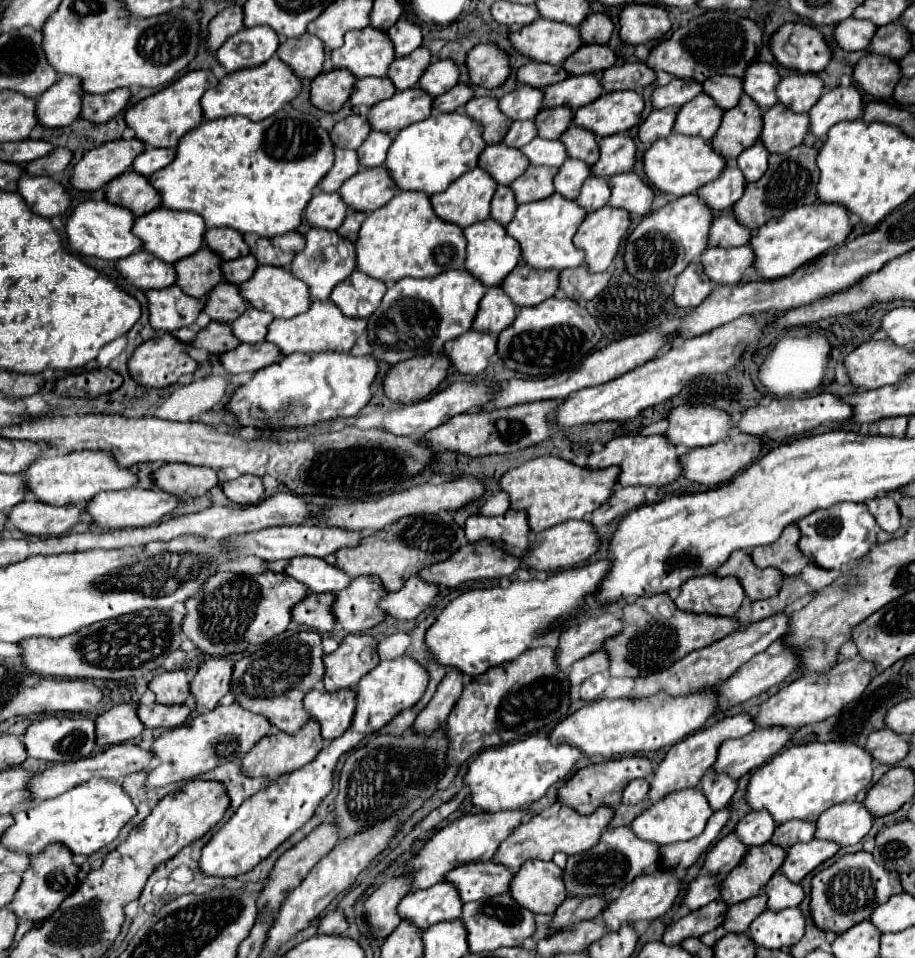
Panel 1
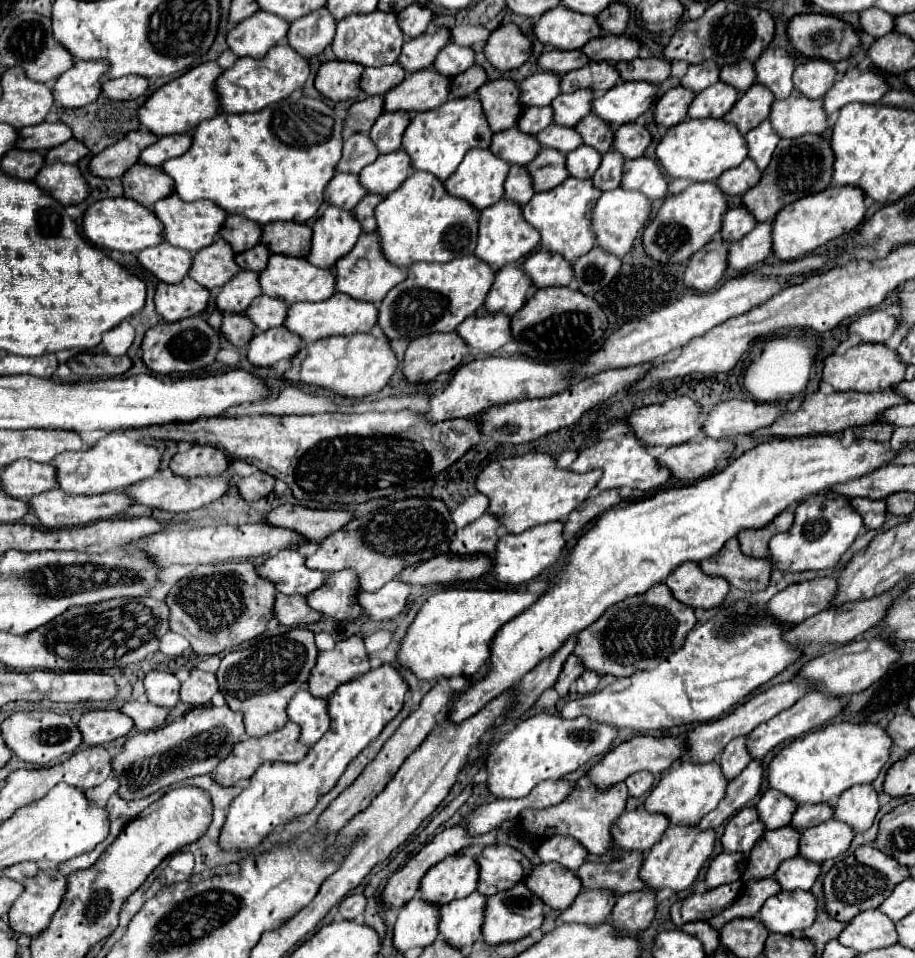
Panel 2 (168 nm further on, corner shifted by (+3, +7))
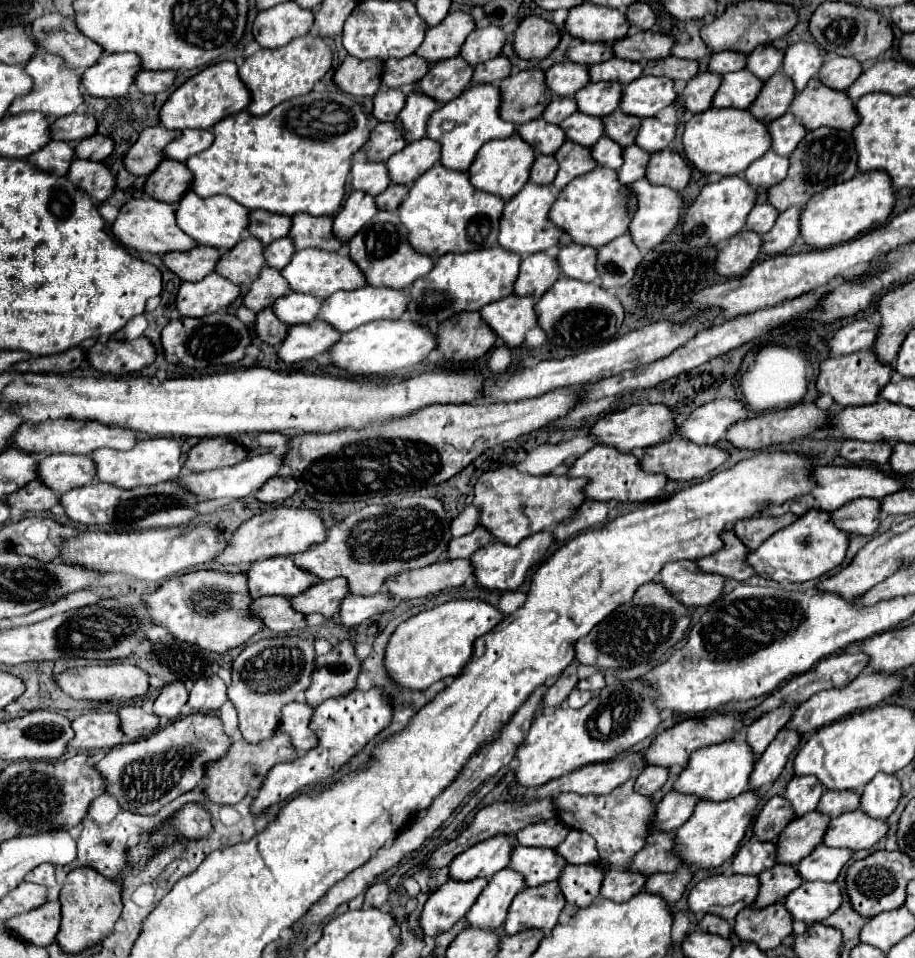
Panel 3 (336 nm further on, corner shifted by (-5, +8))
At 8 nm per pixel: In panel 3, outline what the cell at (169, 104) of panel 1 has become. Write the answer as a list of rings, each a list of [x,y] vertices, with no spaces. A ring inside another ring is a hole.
[[[217,62],[201,70],[199,74],[191,76],[185,84],[181,84],[169,100],[163,104],[159,112],[159,124],[167,130],[185,130],[185,128],[211,128],[219,120],[223,120],[229,114],[241,112],[249,104],[249,90],[245,90],[245,84],[241,82],[237,74],[235,62]]]

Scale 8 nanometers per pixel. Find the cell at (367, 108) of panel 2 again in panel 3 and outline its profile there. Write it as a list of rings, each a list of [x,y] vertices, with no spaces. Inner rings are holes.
[[[379,90],[373,98],[373,116],[379,122],[393,122],[399,110],[405,106],[403,90]]]

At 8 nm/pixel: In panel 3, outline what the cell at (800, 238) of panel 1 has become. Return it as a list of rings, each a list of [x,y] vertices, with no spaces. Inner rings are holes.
[[[855,174],[849,182],[829,186],[809,200],[799,218],[803,242],[815,250],[847,242],[865,230],[881,226],[891,214],[893,204],[893,190],[889,190],[889,178],[885,174]]]

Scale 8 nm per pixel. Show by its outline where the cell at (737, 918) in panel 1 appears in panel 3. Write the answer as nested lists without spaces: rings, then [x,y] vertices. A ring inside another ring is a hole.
[[[775,864],[769,870],[763,870],[759,874],[759,896],[751,904],[751,908],[765,908],[769,904],[781,902],[789,892],[801,886],[801,878],[795,870],[795,866],[785,866],[785,864]]]

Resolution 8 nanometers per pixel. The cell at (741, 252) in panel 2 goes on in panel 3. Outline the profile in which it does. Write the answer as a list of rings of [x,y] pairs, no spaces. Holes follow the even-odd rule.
[[[789,208],[779,214],[769,234],[763,234],[761,238],[763,240],[761,254],[765,256],[783,254],[799,238],[799,214],[801,214],[801,208]]]

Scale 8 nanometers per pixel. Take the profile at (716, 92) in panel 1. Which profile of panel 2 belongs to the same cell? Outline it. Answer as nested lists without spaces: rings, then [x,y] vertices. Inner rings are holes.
[[[747,59],[747,63],[741,61],[741,63],[735,63],[735,65],[721,69],[721,81],[733,85],[739,91],[747,91],[755,83],[755,79],[757,77],[753,71],[753,61],[749,61],[749,59]]]

